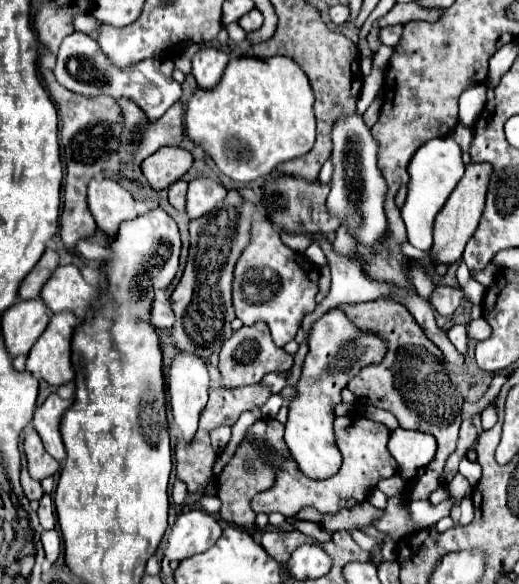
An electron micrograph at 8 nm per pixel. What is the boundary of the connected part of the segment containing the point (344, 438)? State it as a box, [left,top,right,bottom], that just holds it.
[251,410,399,518]

